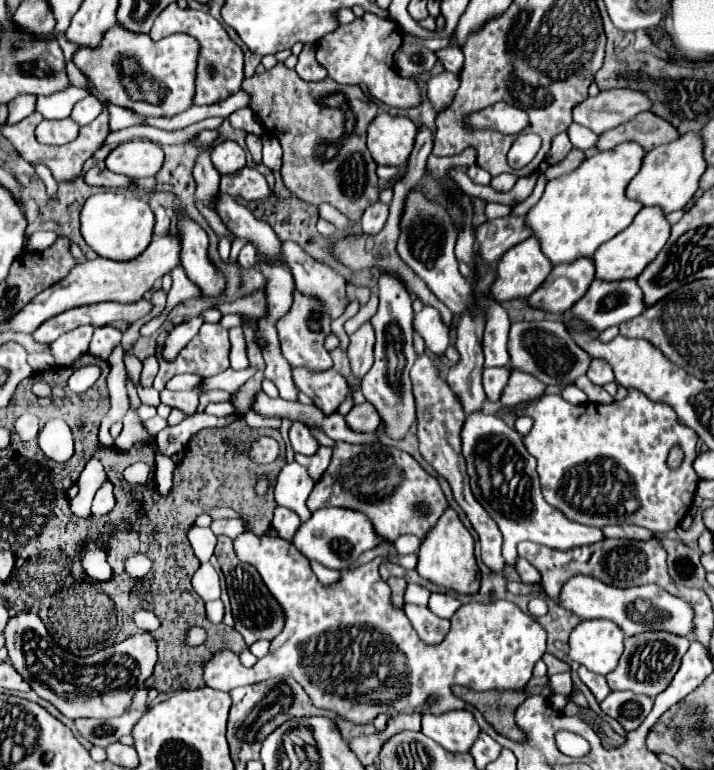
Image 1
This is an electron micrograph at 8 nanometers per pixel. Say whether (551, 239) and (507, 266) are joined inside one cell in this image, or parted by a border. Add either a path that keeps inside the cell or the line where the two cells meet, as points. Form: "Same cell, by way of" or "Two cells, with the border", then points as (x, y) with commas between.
Two cells, with the border (533, 234), (540, 240), (541, 248), (543, 249), (544, 255), (546, 255), (546, 257), (548, 257), (548, 259), (550, 259), (550, 261), (555, 266)

